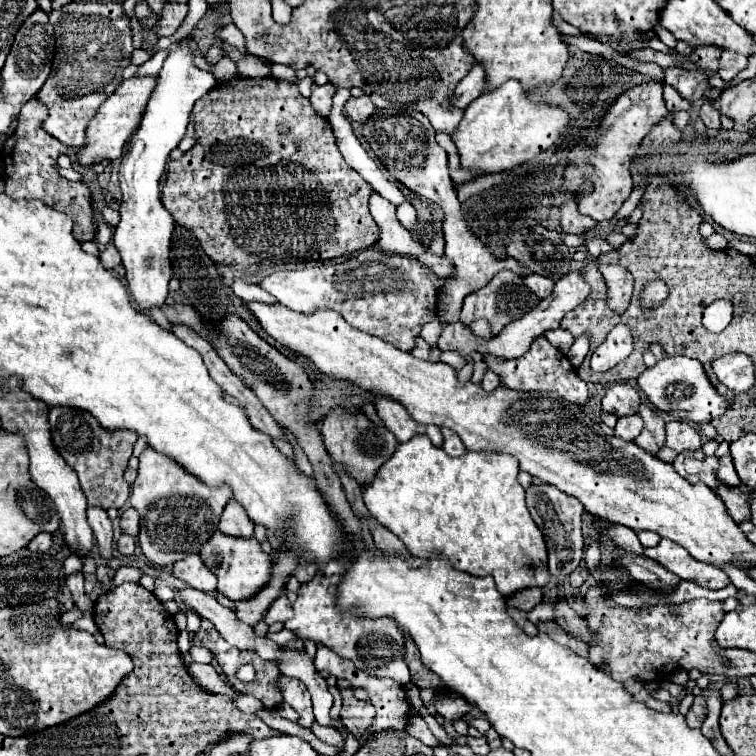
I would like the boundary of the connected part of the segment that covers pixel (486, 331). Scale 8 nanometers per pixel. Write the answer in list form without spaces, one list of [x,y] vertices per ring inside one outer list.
[[[478,319],[478,321],[474,321],[474,323],[470,323],[468,325],[468,329],[474,333],[474,335],[478,335],[478,337],[482,337],[482,339],[488,339],[488,337],[496,337],[492,331],[490,331],[490,323],[486,323],[484,319]]]

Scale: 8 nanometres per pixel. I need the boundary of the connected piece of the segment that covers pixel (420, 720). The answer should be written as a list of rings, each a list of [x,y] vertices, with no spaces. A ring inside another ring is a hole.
[[[416,713],[416,715],[410,719],[410,723],[408,723],[408,727],[406,727],[406,733],[408,733],[410,737],[422,741],[424,745],[432,747],[432,749],[438,747],[438,745],[442,745],[442,743],[432,735],[432,731],[428,729],[428,725],[426,725],[426,721],[424,721],[424,717],[422,717],[420,713]]]

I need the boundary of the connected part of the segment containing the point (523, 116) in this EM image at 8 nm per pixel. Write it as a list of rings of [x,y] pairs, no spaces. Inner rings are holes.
[[[510,79],[502,87],[482,93],[466,107],[464,119],[452,135],[452,141],[458,149],[462,169],[500,173],[514,169],[552,147],[570,127],[570,121],[572,117],[564,107],[534,101],[516,79]]]

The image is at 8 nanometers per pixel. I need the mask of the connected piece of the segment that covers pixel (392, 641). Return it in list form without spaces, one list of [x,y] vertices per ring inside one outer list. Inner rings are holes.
[[[330,561],[324,571],[316,573],[308,583],[302,583],[298,599],[292,603],[294,617],[284,623],[286,629],[294,631],[300,639],[310,639],[322,643],[344,659],[354,661],[354,665],[374,677],[390,677],[400,685],[410,683],[410,671],[404,661],[404,635],[392,619],[358,619],[352,613],[340,613],[334,609],[336,603],[336,585],[344,567],[336,561]],[[362,647],[362,653],[360,653]]]

